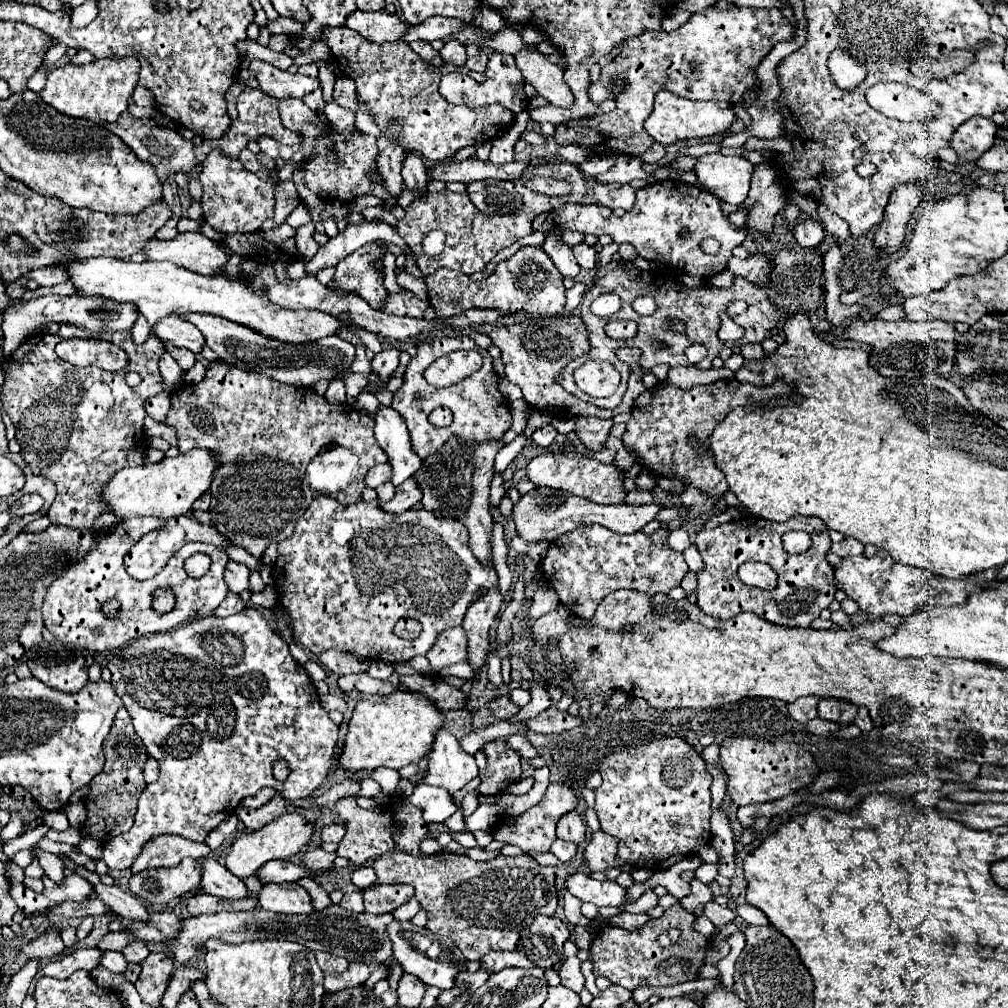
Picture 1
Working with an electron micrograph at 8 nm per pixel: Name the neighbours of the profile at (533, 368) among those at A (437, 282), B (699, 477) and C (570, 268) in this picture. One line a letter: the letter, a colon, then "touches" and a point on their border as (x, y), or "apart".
A: touches (545, 316)
B: touches (636, 396)
C: apart

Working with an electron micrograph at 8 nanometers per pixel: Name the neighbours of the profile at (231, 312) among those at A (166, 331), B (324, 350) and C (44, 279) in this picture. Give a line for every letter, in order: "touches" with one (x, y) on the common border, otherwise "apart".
A: touches (166, 316)
B: touches (255, 330)
C: touches (66, 271)

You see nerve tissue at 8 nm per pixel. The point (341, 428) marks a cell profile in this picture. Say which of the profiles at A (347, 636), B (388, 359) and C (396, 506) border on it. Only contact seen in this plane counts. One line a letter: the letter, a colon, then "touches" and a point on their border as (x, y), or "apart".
A: touches (300, 517)
B: apart
C: apart

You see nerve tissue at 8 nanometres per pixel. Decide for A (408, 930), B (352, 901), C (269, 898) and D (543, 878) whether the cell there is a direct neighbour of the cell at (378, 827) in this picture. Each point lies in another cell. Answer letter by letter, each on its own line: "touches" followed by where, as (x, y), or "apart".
A: apart
B: apart
C: apart
D: touches (380, 855)

